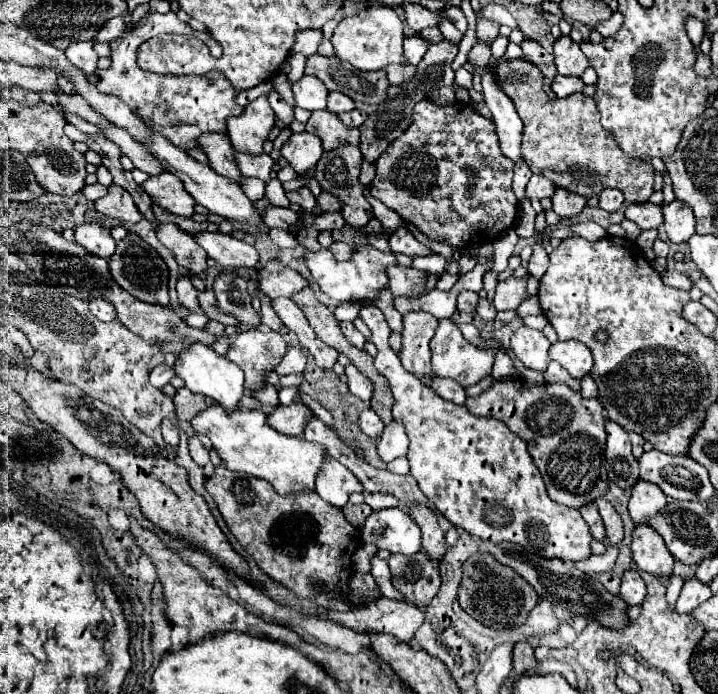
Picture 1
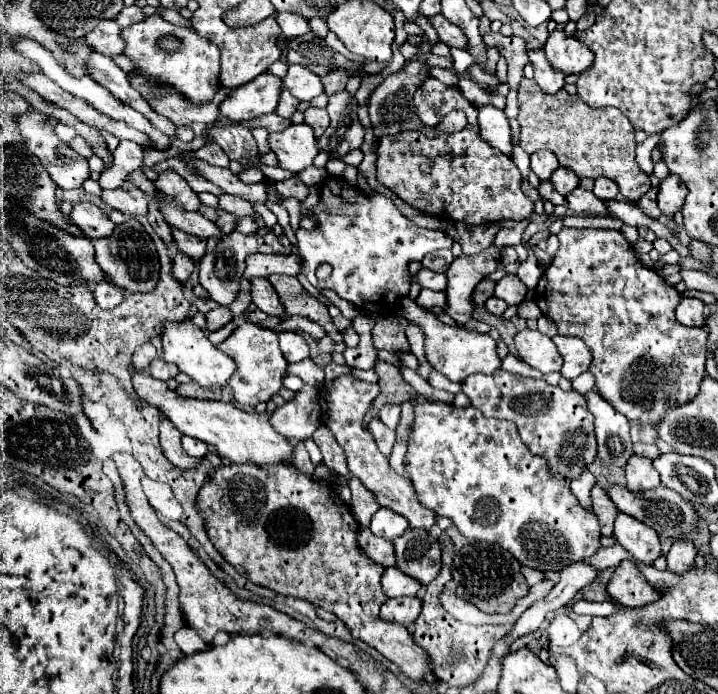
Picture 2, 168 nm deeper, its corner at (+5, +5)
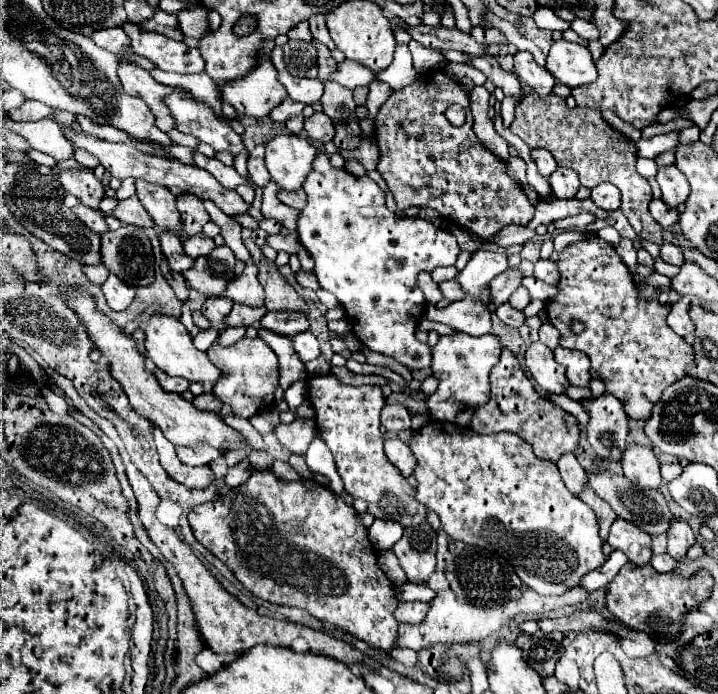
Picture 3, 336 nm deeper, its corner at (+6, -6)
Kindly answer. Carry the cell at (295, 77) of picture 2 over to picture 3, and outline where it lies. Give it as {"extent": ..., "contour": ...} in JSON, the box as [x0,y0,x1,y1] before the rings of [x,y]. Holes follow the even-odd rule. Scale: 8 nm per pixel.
{"extent":[271,47,323,105],"contour":[[[281,47],[273,49],[271,61],[279,73],[279,81],[283,83],[283,87],[287,89],[289,99],[305,103],[305,105],[313,105],[321,99],[323,95],[323,83],[319,79],[299,79],[299,77],[291,77],[291,73],[287,71],[285,63],[283,63],[283,51]]]}

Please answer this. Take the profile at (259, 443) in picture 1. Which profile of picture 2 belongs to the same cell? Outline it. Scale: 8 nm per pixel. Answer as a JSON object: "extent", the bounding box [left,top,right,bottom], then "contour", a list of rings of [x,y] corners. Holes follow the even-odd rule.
{"extent":[130,370,292,466],"contour":[[[130,370],[130,374],[132,374],[134,390],[136,390],[136,394],[140,394],[142,400],[156,406],[182,434],[198,438],[206,444],[214,444],[222,458],[228,456],[236,464],[254,462],[258,466],[290,464],[292,444],[284,436],[274,432],[274,428],[268,422],[268,412],[266,414],[256,414],[256,412],[248,414],[248,412],[236,408],[234,404],[184,398],[176,390],[170,390],[166,382],[160,382],[142,370]]]}

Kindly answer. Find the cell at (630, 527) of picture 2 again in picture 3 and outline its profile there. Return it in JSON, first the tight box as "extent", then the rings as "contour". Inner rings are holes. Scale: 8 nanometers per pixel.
{"extent":[607,519,653,565],"contour":[[[615,519],[615,523],[611,525],[611,533],[607,537],[607,543],[613,549],[619,549],[627,555],[627,559],[633,565],[649,565],[651,557],[653,557],[653,549],[651,549],[651,537],[641,531],[637,525],[625,521],[625,519]]]}

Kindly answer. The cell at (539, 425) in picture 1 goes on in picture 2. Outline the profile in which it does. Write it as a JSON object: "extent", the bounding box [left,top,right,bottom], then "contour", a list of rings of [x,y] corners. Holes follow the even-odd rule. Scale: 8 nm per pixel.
{"extent":[462,370,596,480],"contour":[[[506,370],[494,374],[472,374],[462,384],[462,392],[472,400],[486,418],[512,420],[518,426],[522,442],[548,460],[552,472],[562,474],[566,480],[580,476],[596,458],[594,416],[586,408],[586,398],[574,390],[564,392],[560,386],[550,386],[544,380],[522,378]]]}

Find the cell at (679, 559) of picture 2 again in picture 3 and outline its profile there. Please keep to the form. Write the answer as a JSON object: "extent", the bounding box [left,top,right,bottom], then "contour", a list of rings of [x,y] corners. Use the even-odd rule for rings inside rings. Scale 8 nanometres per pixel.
{"extent":[667,521,695,561],"contour":[[[673,521],[671,531],[667,531],[667,537],[669,537],[667,553],[675,561],[683,561],[687,557],[689,547],[695,545],[695,535],[693,535],[691,527],[685,521]]]}

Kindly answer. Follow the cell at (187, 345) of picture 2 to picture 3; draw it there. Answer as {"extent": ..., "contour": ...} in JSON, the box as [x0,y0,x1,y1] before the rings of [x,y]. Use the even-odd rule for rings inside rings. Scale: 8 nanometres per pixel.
{"extent":[145,315,221,387],"contour":[[[153,315],[149,319],[149,325],[145,327],[145,335],[147,335],[147,339],[145,339],[147,355],[169,377],[183,377],[189,383],[201,383],[205,387],[213,387],[219,381],[221,371],[211,363],[211,359],[207,357],[205,351],[199,351],[193,345],[191,335],[187,333],[185,325],[179,319],[171,319],[165,315]]]}

